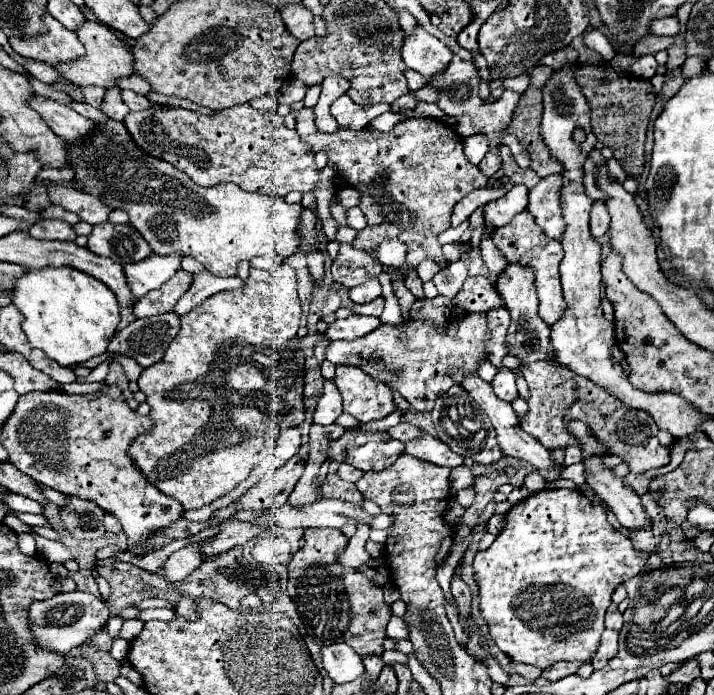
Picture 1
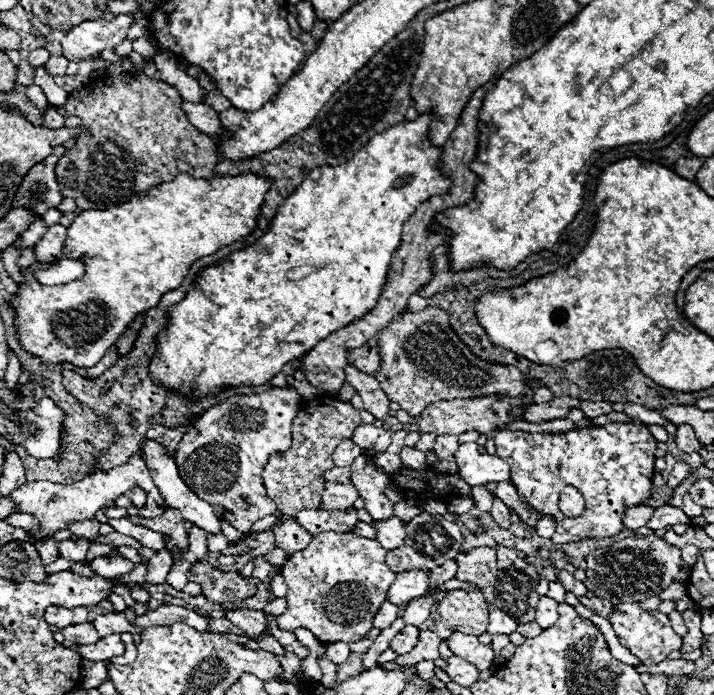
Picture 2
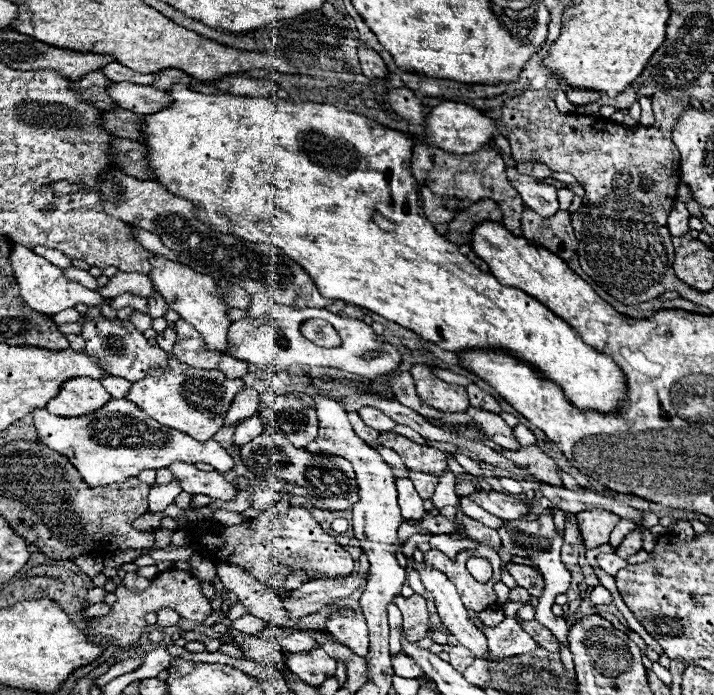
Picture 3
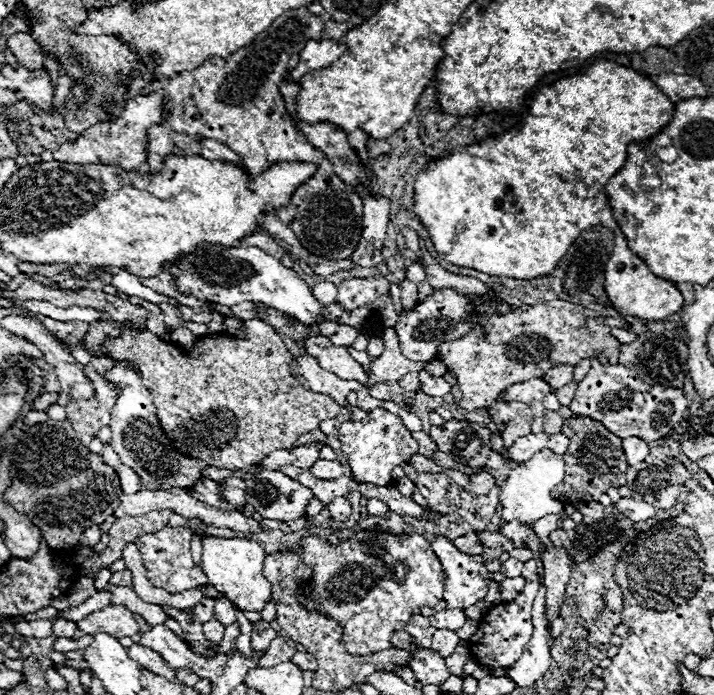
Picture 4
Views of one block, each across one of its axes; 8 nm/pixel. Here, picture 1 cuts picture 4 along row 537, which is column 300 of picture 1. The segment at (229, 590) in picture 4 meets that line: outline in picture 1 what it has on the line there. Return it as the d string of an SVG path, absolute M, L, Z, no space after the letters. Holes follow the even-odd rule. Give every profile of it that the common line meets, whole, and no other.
M108 118L106 122L96 122L94 130L86 140L76 144L66 144L68 164L74 170L74 182L82 192L100 196L104 204L114 210L124 210L130 216L130 224L144 236L154 254L184 254L192 256L206 266L216 276L234 276L236 268L242 260L250 260L254 256L268 254L270 250L280 256L292 256L298 246L298 220L302 212L302 204L286 204L284 198L274 198L266 194L252 194L236 184L220 184L202 188L196 186L184 172L168 164L166 160L148 156L136 148L136 142L126 132L128 128Z

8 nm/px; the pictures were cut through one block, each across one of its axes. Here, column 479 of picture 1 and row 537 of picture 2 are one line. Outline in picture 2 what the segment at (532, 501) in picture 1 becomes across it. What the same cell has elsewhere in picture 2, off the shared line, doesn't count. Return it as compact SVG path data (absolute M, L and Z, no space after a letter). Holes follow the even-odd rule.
M608 422L604 426L590 426L590 428L576 428L568 432L548 434L548 432L498 432L494 434L494 442L498 448L498 456L502 460L508 460L512 470L512 484L518 488L518 492L524 496L524 502L536 508L544 516L552 516L558 522L558 528L552 536L554 544L566 544L576 542L584 538L600 538L600 536L614 536L622 526L622 514L628 506L640 506L648 502L650 490L652 490L652 476L654 476L654 450L656 440L650 434L650 430L638 428L634 424L624 422ZM564 486L576 486L582 496L586 498L586 512L582 512L578 518L568 518L558 510L558 496Z

